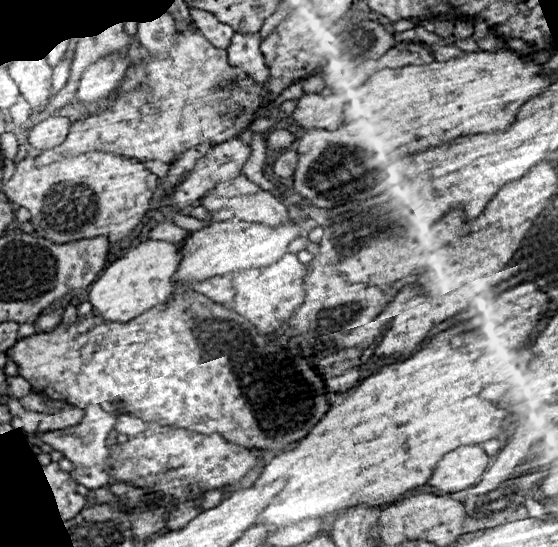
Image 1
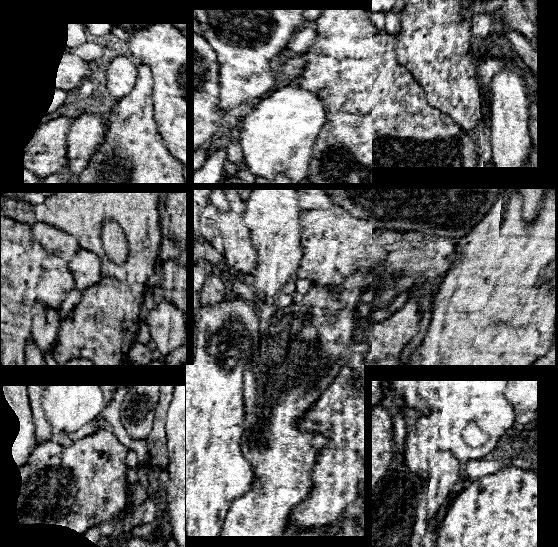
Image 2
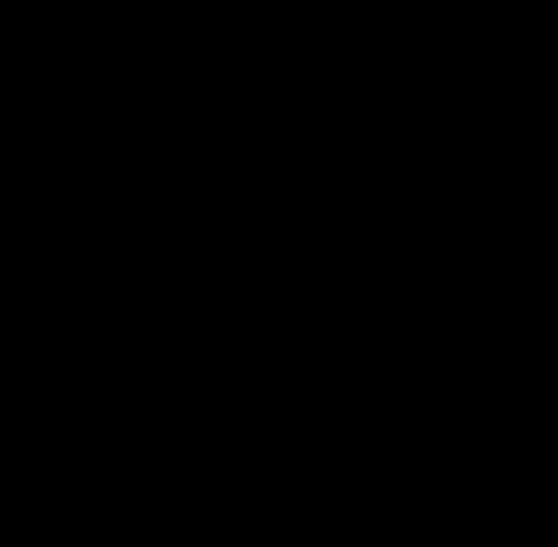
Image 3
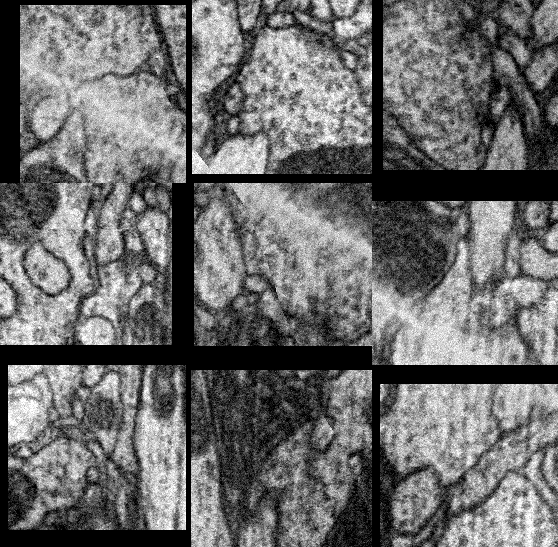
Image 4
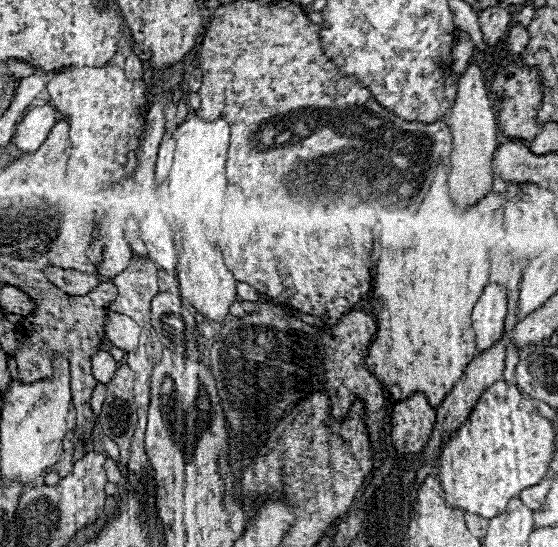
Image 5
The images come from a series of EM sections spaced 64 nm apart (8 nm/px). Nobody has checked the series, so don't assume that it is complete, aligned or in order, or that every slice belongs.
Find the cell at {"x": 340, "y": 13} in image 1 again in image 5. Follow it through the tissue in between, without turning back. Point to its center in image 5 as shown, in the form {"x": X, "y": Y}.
{"x": 31, "y": 428}

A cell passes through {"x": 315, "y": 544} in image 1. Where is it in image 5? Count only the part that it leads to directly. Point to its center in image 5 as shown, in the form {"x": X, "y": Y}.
{"x": 551, "y": 139}

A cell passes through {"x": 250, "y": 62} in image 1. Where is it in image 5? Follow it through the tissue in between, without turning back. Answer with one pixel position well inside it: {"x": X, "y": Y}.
{"x": 15, "y": 301}

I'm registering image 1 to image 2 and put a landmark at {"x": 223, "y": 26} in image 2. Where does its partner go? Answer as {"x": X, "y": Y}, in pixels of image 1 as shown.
{"x": 33, "y": 257}

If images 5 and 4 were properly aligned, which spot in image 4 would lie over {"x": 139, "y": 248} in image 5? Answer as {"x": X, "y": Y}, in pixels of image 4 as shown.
{"x": 131, "y": 238}

